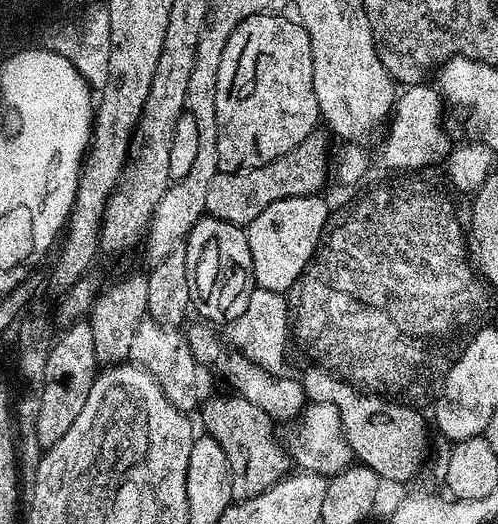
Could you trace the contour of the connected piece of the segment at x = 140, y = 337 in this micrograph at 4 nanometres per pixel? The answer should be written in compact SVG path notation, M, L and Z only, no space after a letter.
M143 319L138 325L138 329L135 330L128 359L152 374L154 381L158 381L158 385L162 385L162 393L166 397L166 401L170 401L170 405L174 405L174 409L192 413L201 406L206 395L203 385L200 384L202 367L193 357L187 337L180 327L167 327L161 323L155 323L153 319Z

